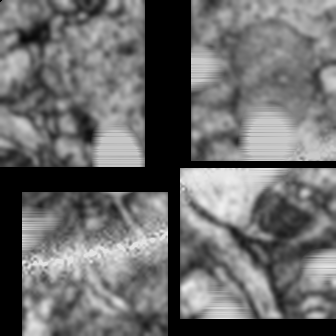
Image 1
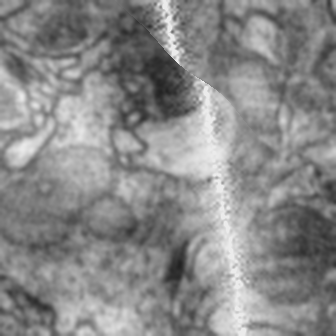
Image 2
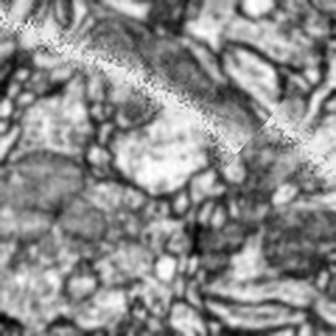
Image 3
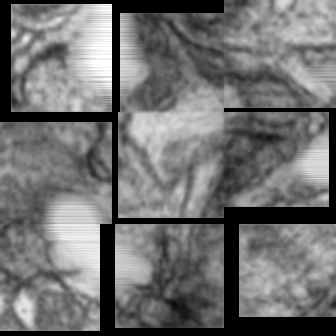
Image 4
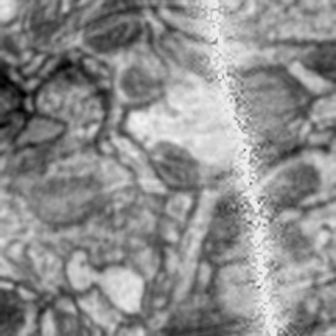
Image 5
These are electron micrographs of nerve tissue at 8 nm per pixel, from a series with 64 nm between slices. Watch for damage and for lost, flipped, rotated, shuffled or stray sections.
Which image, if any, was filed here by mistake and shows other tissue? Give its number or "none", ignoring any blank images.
none

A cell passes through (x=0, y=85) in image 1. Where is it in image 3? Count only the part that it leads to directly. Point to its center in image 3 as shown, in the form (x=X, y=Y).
(x=184, y=319)

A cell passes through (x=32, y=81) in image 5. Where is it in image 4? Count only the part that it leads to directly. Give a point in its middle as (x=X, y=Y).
(x=21, y=64)

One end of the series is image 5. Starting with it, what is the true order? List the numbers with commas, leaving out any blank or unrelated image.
5, 4, 3, 2, 1

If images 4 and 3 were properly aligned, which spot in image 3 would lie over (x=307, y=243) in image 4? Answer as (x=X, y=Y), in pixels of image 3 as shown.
(x=302, y=240)

